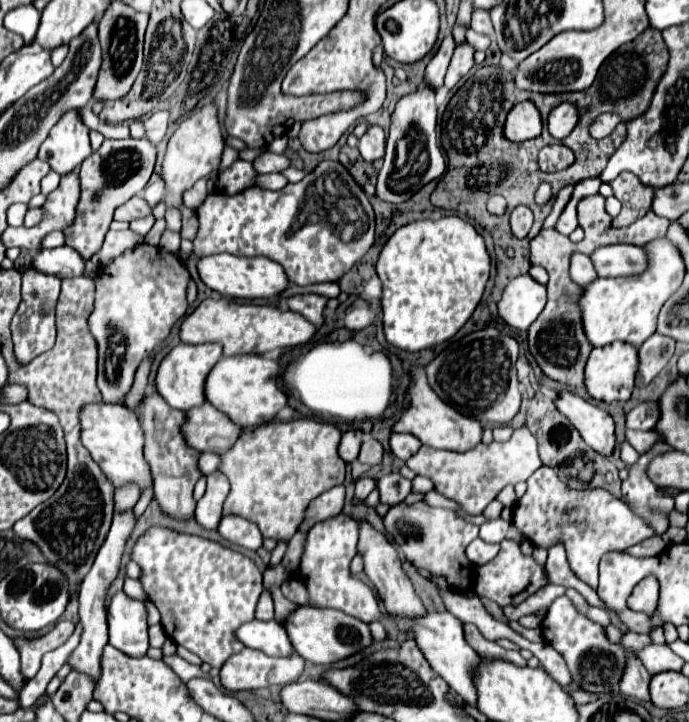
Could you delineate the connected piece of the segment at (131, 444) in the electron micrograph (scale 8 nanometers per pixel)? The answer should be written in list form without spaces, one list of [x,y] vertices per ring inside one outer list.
[[[114,403],[84,405],[80,411],[80,425],[82,425],[82,431],[80,431],[82,445],[88,449],[92,459],[106,473],[106,477],[114,483],[114,487],[120,487],[128,481],[138,483],[142,489],[150,487],[152,475],[142,453],[144,433],[138,417],[128,407],[114,405]]]

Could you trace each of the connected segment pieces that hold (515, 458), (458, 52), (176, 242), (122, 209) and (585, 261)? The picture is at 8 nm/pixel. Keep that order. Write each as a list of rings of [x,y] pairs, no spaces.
[[[520,427],[514,431],[514,435],[504,441],[492,441],[492,443],[478,443],[472,451],[456,453],[456,451],[438,451],[432,447],[422,445],[416,455],[412,455],[406,465],[416,471],[418,475],[426,475],[434,481],[436,491],[446,495],[448,499],[454,499],[462,505],[464,511],[472,515],[480,515],[484,507],[506,487],[506,485],[516,485],[520,481],[526,481],[540,465],[538,457],[538,447],[534,435],[526,429]]]
[[[464,41],[462,45],[458,45],[454,49],[454,55],[452,55],[452,61],[450,61],[450,67],[448,67],[448,73],[446,73],[446,79],[444,79],[444,87],[446,89],[452,89],[472,67],[474,67],[474,47]]]
[[[166,229],[166,231],[162,233],[160,247],[166,247],[166,251],[176,253],[176,251],[180,249],[180,233],[178,233],[178,231],[170,231],[170,229]]]
[[[134,195],[128,203],[124,203],[116,209],[114,219],[116,221],[134,221],[134,219],[146,217],[150,213],[152,213],[152,207],[148,207],[148,203],[140,195]]]
[[[582,253],[572,255],[572,259],[570,259],[570,277],[580,287],[584,287],[584,285],[588,285],[590,281],[596,279],[596,271],[594,271],[592,261],[590,261],[588,255],[582,255]]]

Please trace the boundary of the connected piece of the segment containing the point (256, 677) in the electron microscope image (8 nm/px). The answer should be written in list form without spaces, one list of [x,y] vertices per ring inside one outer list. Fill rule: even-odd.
[[[242,649],[240,653],[232,655],[222,671],[220,671],[220,681],[224,685],[224,689],[228,691],[252,691],[252,689],[260,689],[260,687],[268,687],[268,685],[288,685],[298,681],[298,677],[304,671],[304,657],[302,655],[288,655],[288,657],[270,657],[264,655],[262,651],[254,651],[254,649]]]

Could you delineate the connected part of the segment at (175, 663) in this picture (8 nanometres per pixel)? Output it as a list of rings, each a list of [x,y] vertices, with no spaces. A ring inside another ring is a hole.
[[[174,653],[174,655],[170,655],[170,657],[164,657],[164,661],[174,669],[174,673],[176,673],[184,683],[188,683],[188,681],[190,681],[190,679],[194,679],[194,677],[210,679],[210,675],[208,675],[208,673],[204,673],[198,665],[192,665],[192,663],[184,661],[178,653]]]

